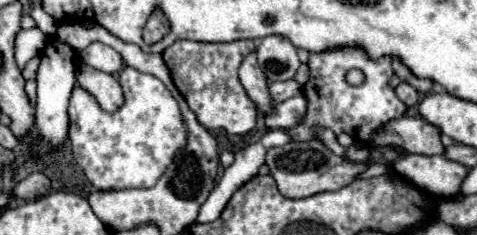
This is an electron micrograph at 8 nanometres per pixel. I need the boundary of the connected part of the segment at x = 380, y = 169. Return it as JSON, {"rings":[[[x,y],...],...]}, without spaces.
{"rings":[[[371,163],[366,171],[361,173],[358,178],[369,179],[372,177],[384,175],[388,172],[388,164]]]}

